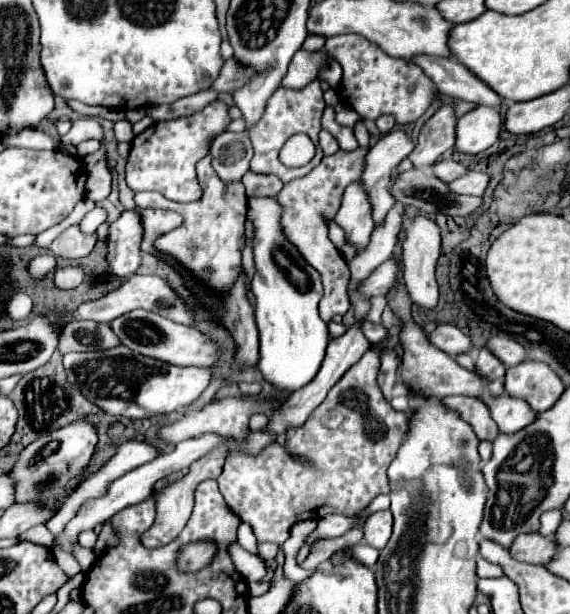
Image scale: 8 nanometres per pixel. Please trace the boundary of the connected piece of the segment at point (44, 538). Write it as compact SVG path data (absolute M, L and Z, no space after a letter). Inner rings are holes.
M39 524L39 526L29 528L27 532L23 532L23 536L19 536L19 540L29 540L29 542L35 542L35 544L39 544L39 546L51 548L51 544L53 544L53 534L47 530L45 524Z

